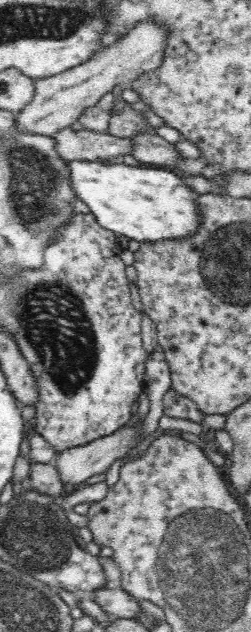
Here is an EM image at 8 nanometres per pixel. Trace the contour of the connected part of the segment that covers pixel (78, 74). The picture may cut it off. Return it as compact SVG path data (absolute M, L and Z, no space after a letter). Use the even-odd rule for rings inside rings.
M137 23L124 37L110 41L88 62L79 64L59 75L37 79L36 96L17 113L17 128L30 134L53 137L60 129L68 128L87 109L98 106L100 100L122 85L131 86L140 75L157 71L164 60L165 48L172 29L162 23Z

